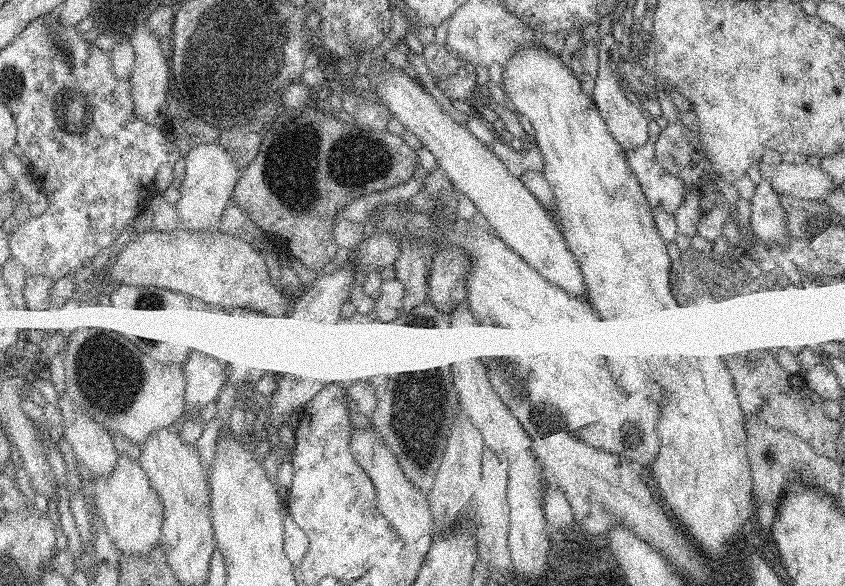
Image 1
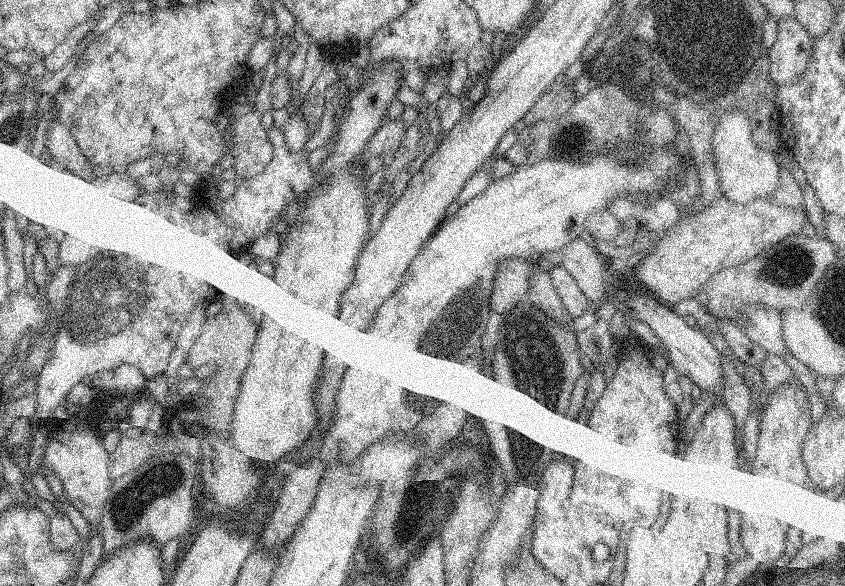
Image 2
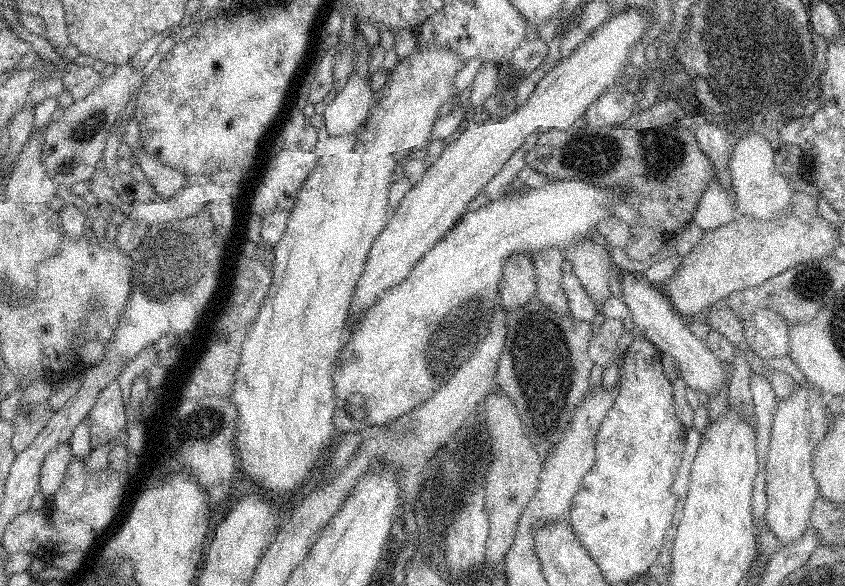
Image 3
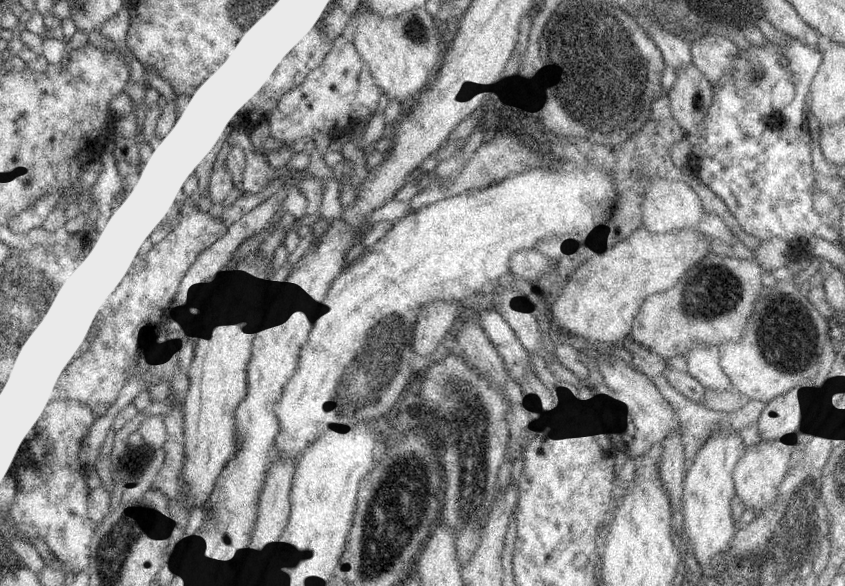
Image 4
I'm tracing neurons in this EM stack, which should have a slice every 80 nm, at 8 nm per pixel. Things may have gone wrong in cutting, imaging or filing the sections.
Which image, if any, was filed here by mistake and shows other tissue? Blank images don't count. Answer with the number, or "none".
none

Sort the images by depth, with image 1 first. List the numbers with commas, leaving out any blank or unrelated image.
1, 3, 2, 4

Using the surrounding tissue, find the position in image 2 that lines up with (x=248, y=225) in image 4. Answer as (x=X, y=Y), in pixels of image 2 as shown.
(x=333, y=177)

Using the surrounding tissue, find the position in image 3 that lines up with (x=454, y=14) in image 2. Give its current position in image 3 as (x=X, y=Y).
(x=500, y=18)

